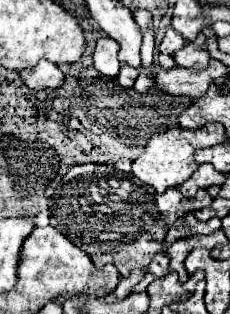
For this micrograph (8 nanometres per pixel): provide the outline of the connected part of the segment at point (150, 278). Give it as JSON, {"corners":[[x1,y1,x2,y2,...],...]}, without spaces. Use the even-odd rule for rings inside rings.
{"corners":[[156,254,154,260,150,262,150,266,146,268,146,276,144,276,144,280,142,280,140,284,134,286,134,292,144,292,144,290,148,288,148,284,152,284,156,278,164,278,164,274,170,272,168,264,170,264,168,254]]}

